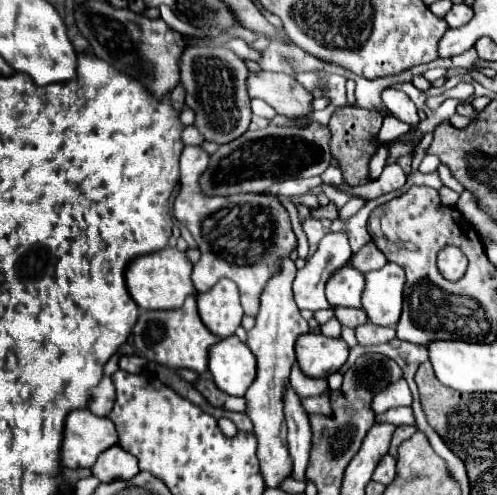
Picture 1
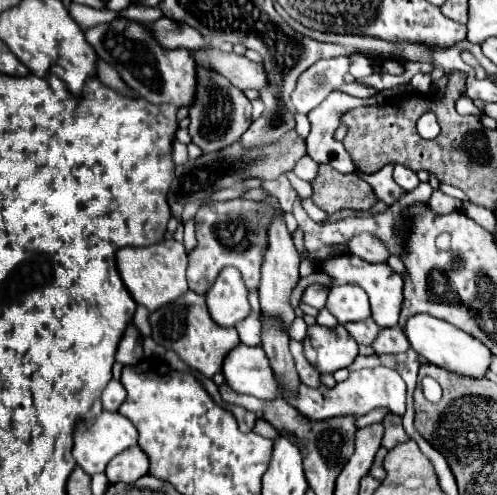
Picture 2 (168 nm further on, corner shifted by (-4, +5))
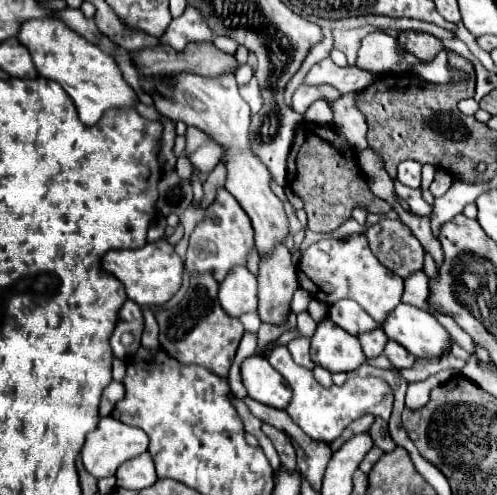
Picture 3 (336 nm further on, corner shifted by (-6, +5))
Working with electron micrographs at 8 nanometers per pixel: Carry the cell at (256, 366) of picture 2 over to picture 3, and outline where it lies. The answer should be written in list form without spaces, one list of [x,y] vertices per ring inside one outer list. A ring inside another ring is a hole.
[[[253,354],[245,358],[241,364],[241,380],[253,400],[273,408],[287,408],[291,400],[291,388],[269,364],[267,356]]]

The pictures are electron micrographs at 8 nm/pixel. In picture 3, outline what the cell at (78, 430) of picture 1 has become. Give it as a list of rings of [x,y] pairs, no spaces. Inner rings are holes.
[[[105,416],[105,418],[101,418],[99,426],[87,436],[87,442],[81,450],[81,460],[83,460],[83,464],[91,476],[105,478],[105,476],[113,476],[115,470],[123,462],[143,454],[147,450],[147,446],[149,446],[149,438],[143,430],[129,426],[129,424],[123,424],[121,420],[117,420],[113,416]]]

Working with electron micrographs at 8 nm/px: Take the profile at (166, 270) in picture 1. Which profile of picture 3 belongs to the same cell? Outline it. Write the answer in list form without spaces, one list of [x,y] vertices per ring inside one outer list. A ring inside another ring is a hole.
[[[165,238],[149,242],[139,250],[109,250],[103,256],[103,270],[121,280],[129,300],[137,302],[139,306],[165,304],[173,294],[177,294],[183,282],[183,262],[177,256],[175,248]]]

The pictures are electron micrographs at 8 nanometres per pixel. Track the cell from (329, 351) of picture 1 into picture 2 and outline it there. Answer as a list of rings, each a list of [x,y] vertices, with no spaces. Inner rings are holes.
[[[319,324],[309,326],[305,344],[305,358],[321,374],[331,374],[339,368],[347,368],[357,356],[357,342],[343,326],[325,328]]]

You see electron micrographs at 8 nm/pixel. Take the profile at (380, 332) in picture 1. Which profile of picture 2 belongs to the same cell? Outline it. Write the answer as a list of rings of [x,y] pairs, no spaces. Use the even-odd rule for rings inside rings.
[[[383,328],[377,336],[377,340],[373,342],[375,354],[401,354],[409,350],[409,340],[405,340],[405,334],[401,332],[401,328]]]

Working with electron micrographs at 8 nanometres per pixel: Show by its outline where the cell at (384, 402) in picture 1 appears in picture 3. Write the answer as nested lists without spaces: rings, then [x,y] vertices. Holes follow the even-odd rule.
[[[277,346],[269,354],[269,362],[289,382],[289,386],[293,390],[293,398],[291,398],[291,402],[287,406],[289,416],[313,440],[333,442],[353,420],[357,420],[359,416],[363,416],[367,412],[375,414],[375,416],[379,416],[383,420],[389,420],[389,416],[391,416],[393,390],[387,384],[387,380],[383,380],[383,378],[349,376],[349,380],[343,386],[323,388],[321,384],[317,384],[311,370],[305,370],[305,368],[301,368],[301,366],[297,366],[293,362],[287,346]]]

